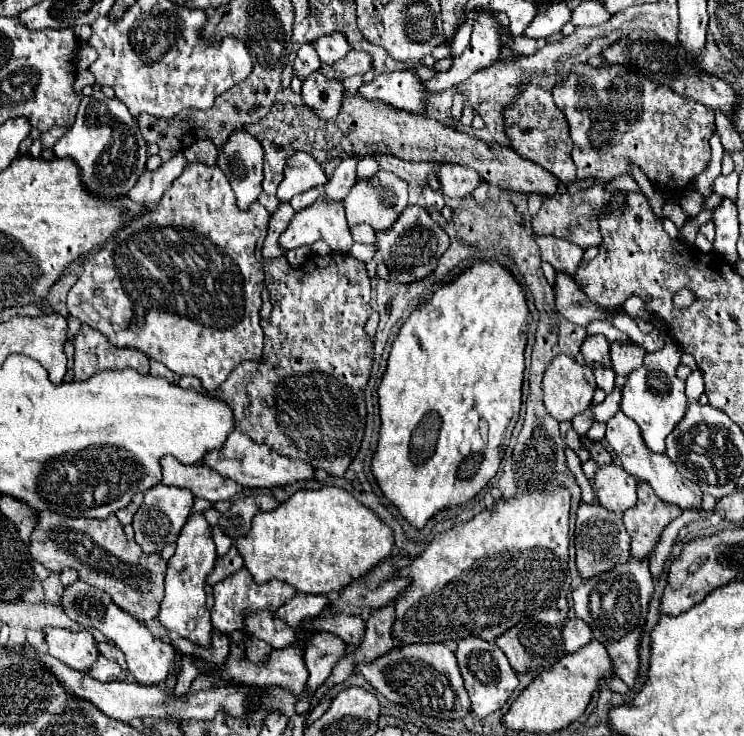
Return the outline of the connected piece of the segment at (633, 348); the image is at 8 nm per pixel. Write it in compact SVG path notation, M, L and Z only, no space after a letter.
M614 341L610 343L610 357L612 357L612 365L614 365L614 373L626 377L630 371L638 369L642 365L646 349L634 343L620 343Z

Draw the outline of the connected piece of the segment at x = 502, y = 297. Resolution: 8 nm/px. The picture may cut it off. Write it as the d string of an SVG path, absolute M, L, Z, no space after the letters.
M474 261L468 269L464 269L460 275L456 275L452 281L442 285L428 301L420 303L416 311L408 317L408 321L400 327L400 333L392 345L388 365L378 389L378 401L380 401L380 441L374 453L372 471L382 487L382 493L398 507L400 513L404 513L404 519L416 527L422 529L430 517L434 517L438 511L452 507L452 505L464 505L468 499L472 499L498 471L498 465L502 461L504 449L508 447L512 429L518 419L520 403L522 403L522 373L524 373L524 347L526 347L526 331L522 329L530 319L530 311L526 305L526 297L522 291L522 285L518 279L500 263L496 261Z

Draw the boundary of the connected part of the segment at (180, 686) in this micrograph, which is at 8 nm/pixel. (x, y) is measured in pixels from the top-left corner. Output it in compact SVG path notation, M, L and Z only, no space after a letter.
M182 654L183 670L180 673L176 686L173 690L176 697L182 697L182 695L185 695L189 691L191 683L200 674L199 669L194 665L194 662L198 659L204 660L192 655Z

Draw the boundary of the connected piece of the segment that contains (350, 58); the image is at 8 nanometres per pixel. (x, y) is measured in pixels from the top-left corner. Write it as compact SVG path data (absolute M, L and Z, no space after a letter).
M350 51L344 59L340 59L336 65L322 65L320 73L328 79L346 79L352 75L364 75L370 71L370 57L364 51Z

